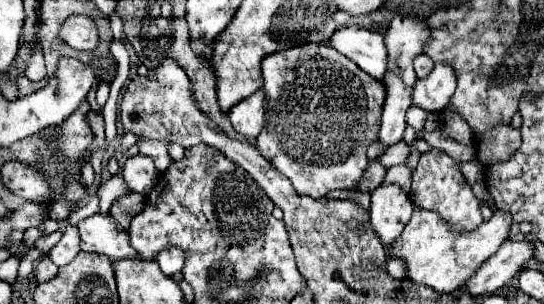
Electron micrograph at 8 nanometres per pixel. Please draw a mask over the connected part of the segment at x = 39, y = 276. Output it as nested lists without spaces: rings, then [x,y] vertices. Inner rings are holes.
[[[43,256],[39,260],[39,266],[37,266],[37,274],[35,274],[35,282],[47,282],[51,278],[57,276],[57,266],[49,260],[49,256]]]

